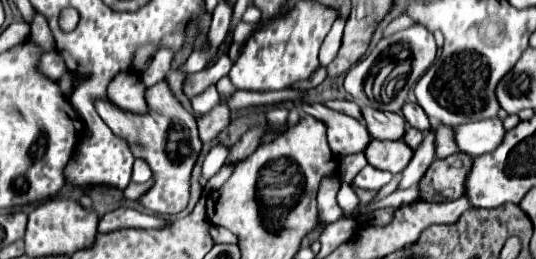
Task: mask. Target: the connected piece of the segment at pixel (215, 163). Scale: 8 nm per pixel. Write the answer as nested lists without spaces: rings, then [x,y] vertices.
[[[214,144],[210,148],[210,152],[206,154],[204,158],[204,164],[202,164],[202,174],[210,180],[214,176],[226,161],[228,156],[228,148],[224,144]]]

